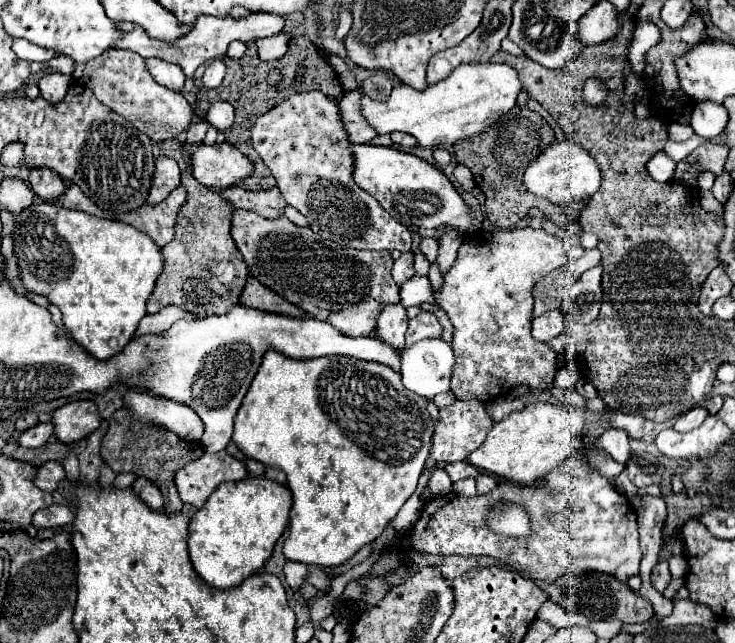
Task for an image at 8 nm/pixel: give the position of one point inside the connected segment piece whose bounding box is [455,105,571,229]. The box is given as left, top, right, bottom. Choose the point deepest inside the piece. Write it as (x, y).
(497, 158)

